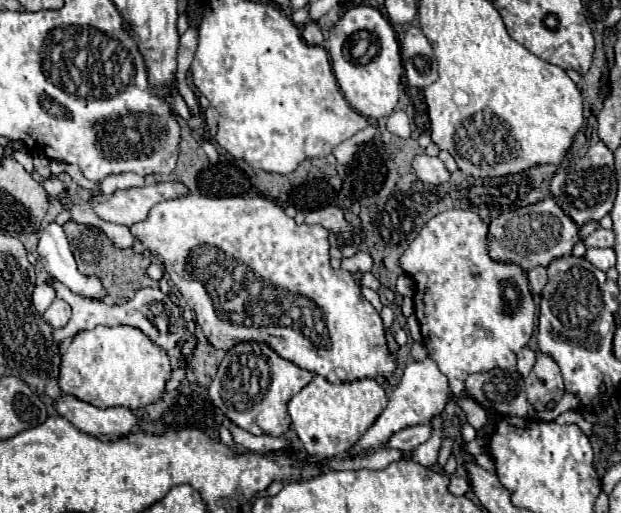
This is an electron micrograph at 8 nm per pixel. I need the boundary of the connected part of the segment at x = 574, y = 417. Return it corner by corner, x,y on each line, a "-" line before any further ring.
565,411
565,413
561,413
555,421
557,421
557,423
577,423
587,435
591,435
591,425
581,417
579,411

